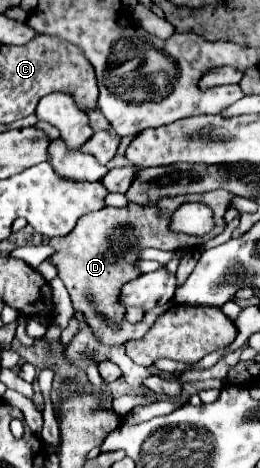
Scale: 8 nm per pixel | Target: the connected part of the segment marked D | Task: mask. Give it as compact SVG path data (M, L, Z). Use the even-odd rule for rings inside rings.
M212 190L212 192L206 192L206 194L186 194L186 196L166 198L166 200L160 200L160 208L164 210L164 218L156 216L156 210L158 210L156 206L140 206L140 204L132 204L132 202L124 208L106 206L106 208L102 208L102 212L92 212L92 214L82 216L78 220L76 228L68 236L50 240L50 244L56 248L56 254L50 260L56 264L58 276L62 278L62 282L64 282L64 286L66 286L70 298L72 298L74 308L80 314L84 314L88 326L94 330L94 336L102 344L120 346L130 338L142 338L150 330L154 320L173 306L173 302L170 301L164 306L155 307L149 311L148 318L143 318L142 322L138 322L138 324L130 324L130 322L124 320L126 308L120 304L120 290L126 282L130 282L138 276L138 270L134 268L134 262L138 260L134 244L138 244L138 250L140 248L160 248L160 250L168 250L168 252L174 252L174 250L184 248L184 246L198 248L210 236L214 238L216 234L220 234L224 230L222 216L228 210L230 200L232 200L232 194L226 192L226 190ZM184 202L202 202L202 204L206 204L214 210L214 228L208 236L192 238L192 236L186 236L186 234L170 232L170 214ZM86 294L94 296L94 304L90 304L86 300ZM94 308L98 308L110 320L118 322L120 330L112 330L110 326L106 326L102 322L102 318L94 314Z

